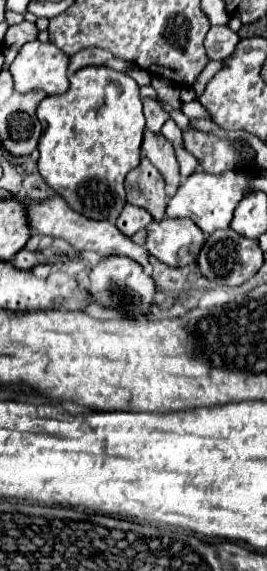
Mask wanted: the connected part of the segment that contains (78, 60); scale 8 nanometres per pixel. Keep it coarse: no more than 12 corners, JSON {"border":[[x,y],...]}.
{"border":[[89,47],[71,57],[69,71],[83,67],[111,67],[127,71],[123,61],[109,51]]}

